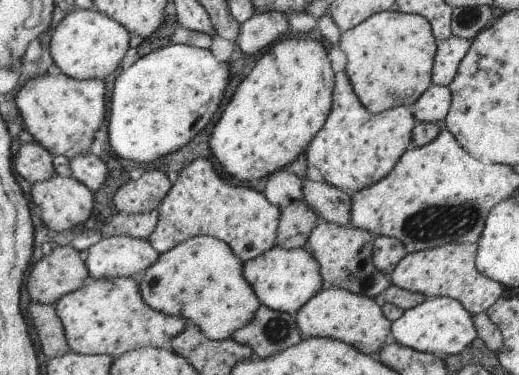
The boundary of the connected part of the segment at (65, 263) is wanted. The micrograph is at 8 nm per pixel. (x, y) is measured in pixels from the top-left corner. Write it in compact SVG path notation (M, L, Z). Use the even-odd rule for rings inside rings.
M71 245L60 246L30 267L26 291L32 301L55 304L67 293L80 289L88 275L82 253Z

